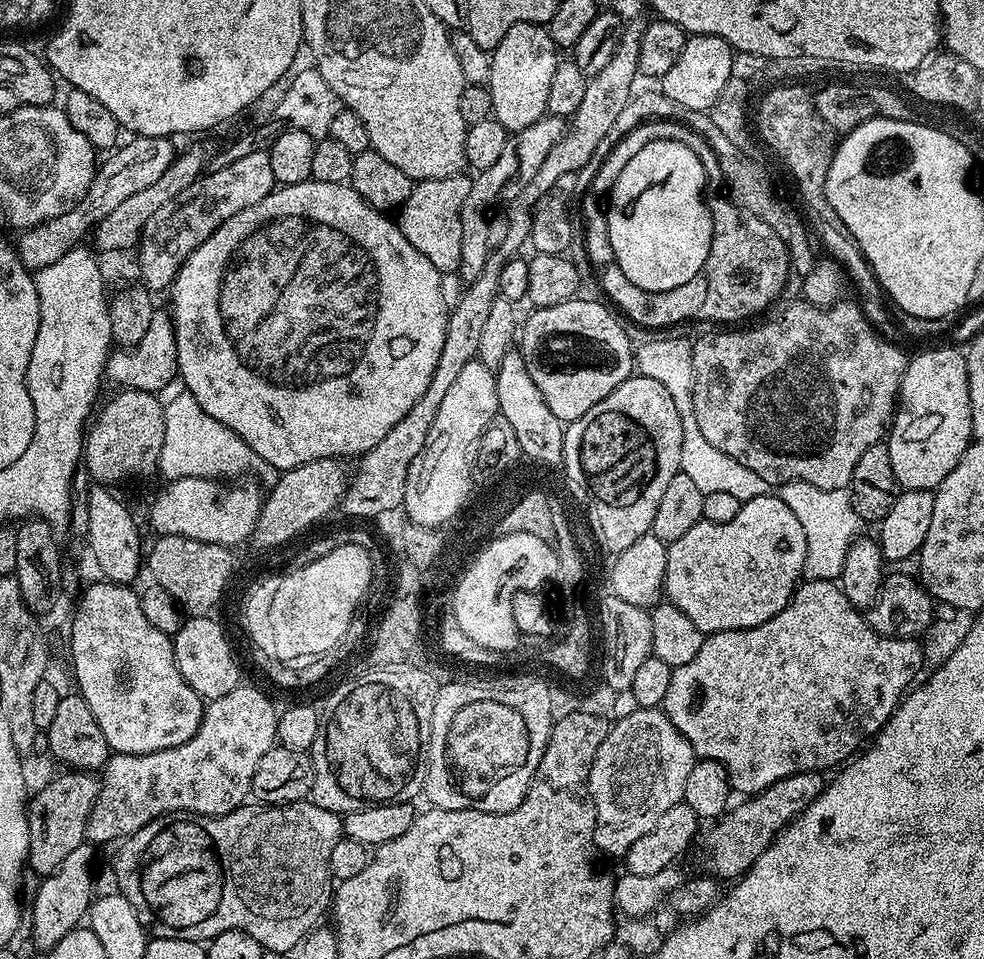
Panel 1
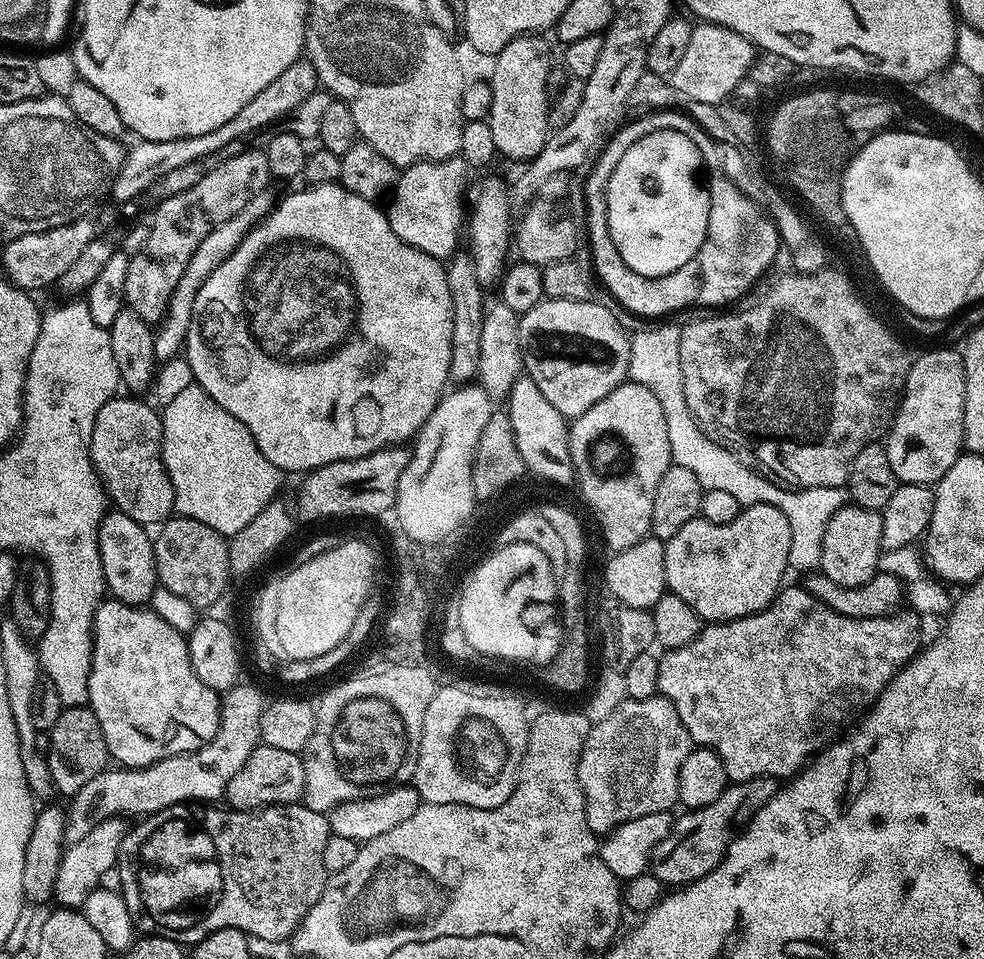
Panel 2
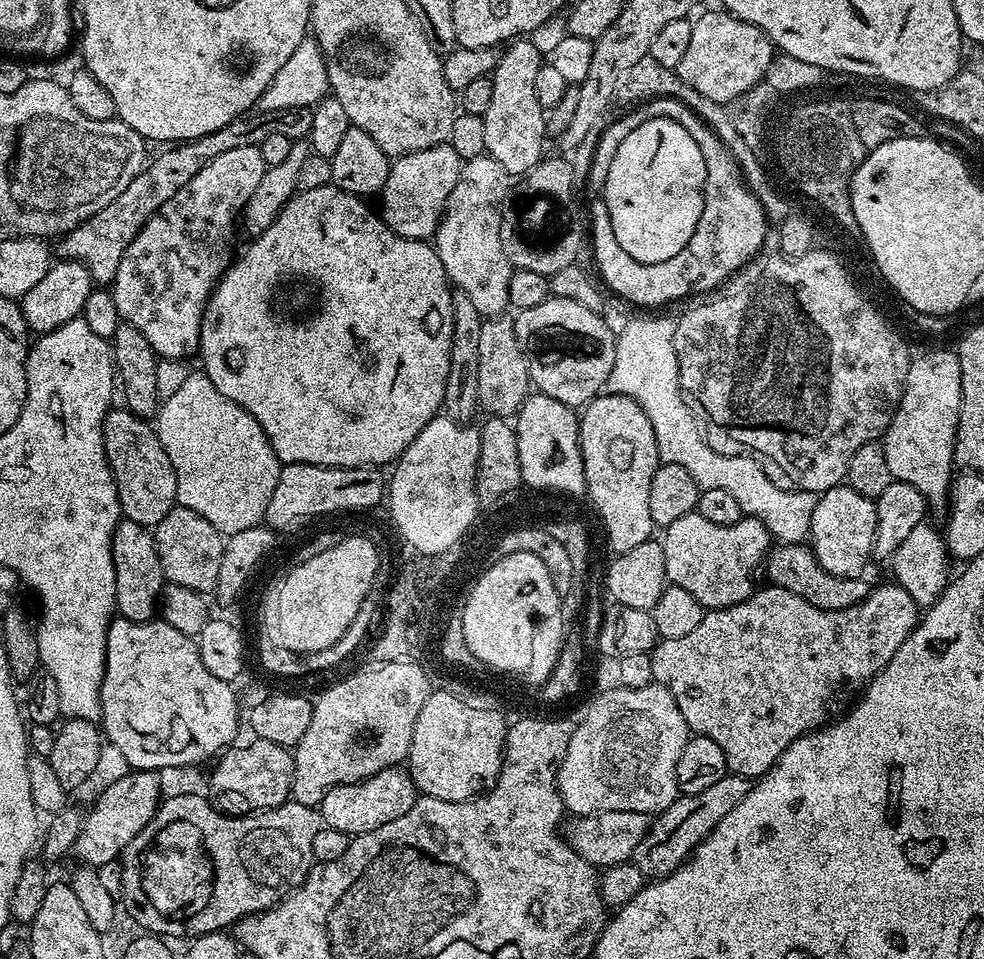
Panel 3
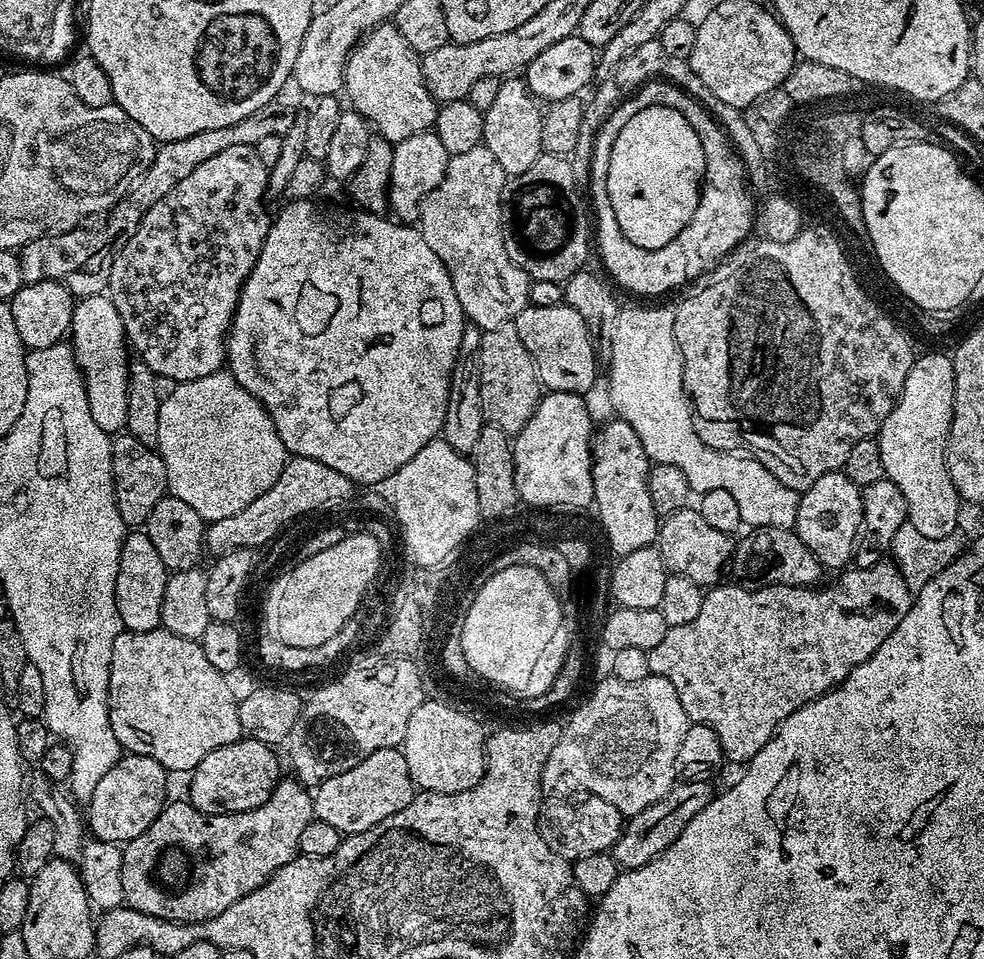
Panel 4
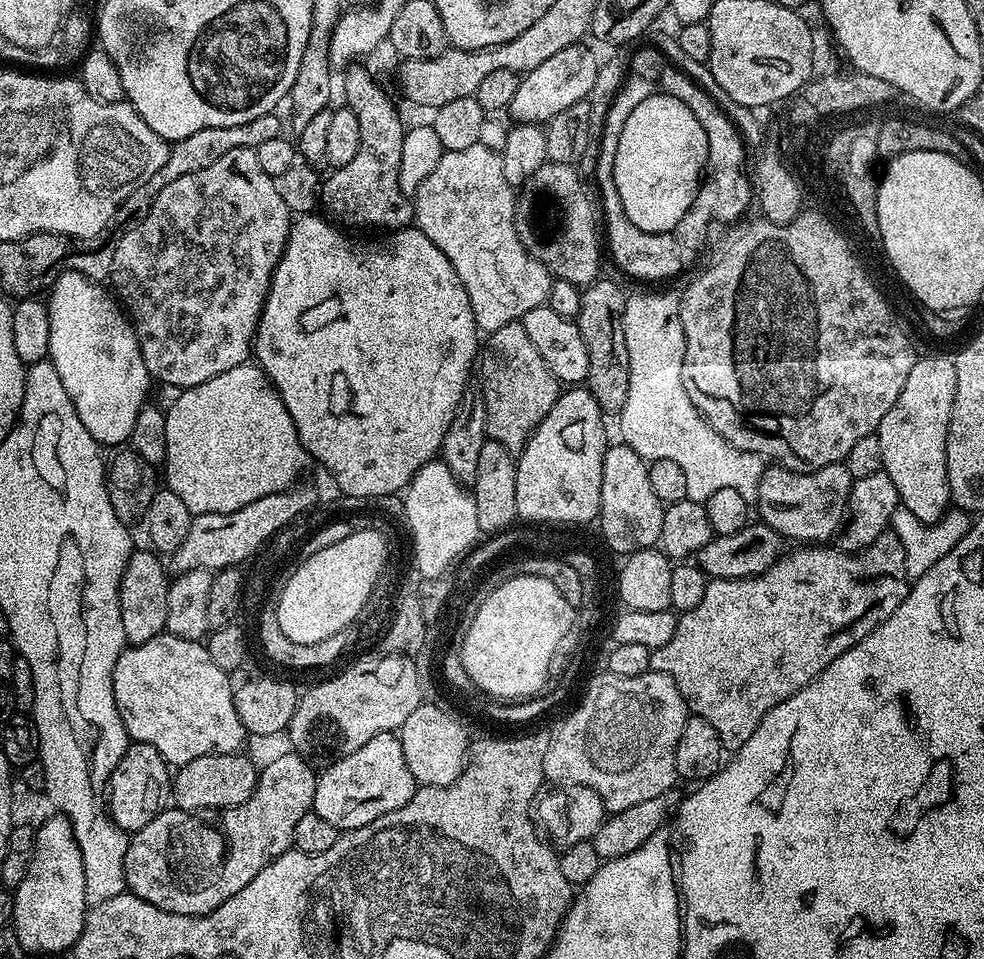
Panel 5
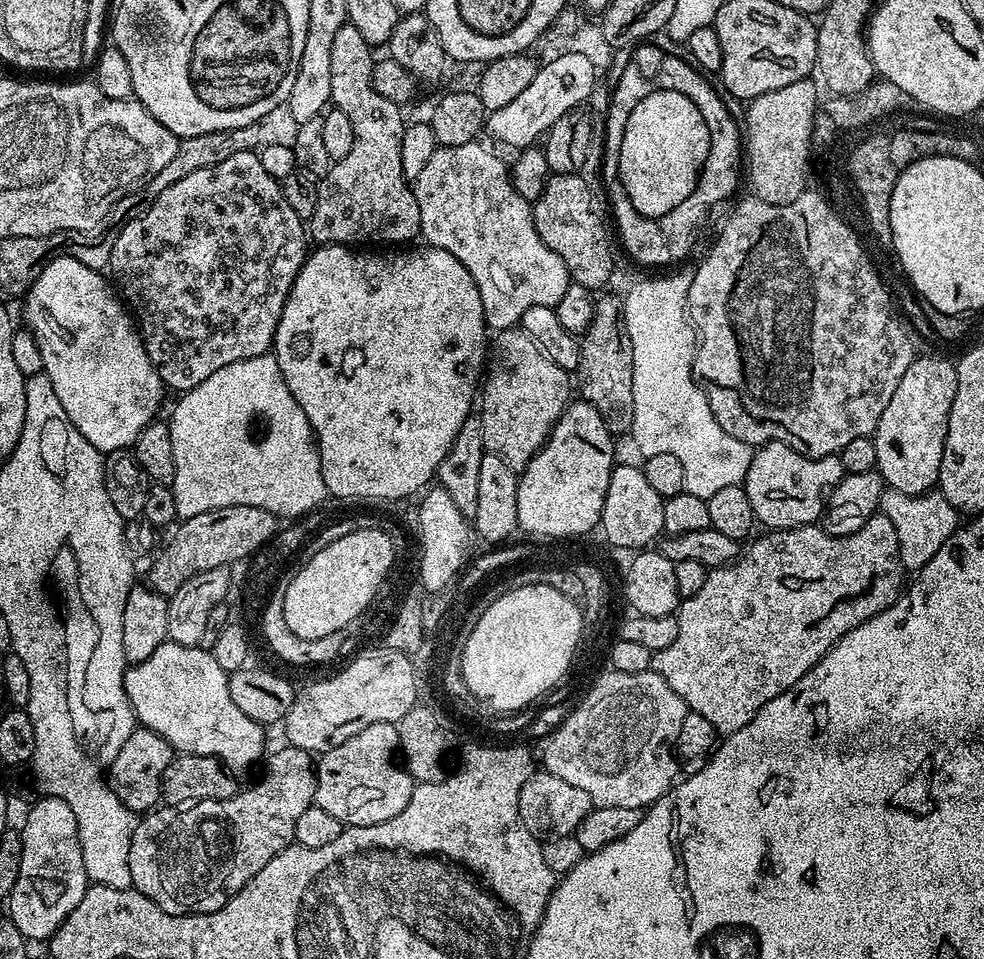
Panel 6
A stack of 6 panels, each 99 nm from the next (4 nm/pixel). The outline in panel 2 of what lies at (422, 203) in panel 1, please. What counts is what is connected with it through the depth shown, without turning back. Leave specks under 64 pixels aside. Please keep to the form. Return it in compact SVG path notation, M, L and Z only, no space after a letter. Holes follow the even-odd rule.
M459 154L449 160L419 160L410 164L396 177L396 183L390 193L386 215L390 230L402 238L410 246L422 250L422 254L430 254L441 262L447 261L457 251L456 243L462 240L462 225L466 220L466 189L469 187L470 169L468 163Z

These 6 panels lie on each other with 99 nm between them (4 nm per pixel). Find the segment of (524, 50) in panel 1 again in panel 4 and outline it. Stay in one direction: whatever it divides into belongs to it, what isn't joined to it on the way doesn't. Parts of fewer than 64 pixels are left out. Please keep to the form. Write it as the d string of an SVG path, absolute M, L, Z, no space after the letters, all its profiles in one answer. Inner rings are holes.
M504 78L500 81L498 98L494 98L494 106L484 113L483 147L498 158L498 166L502 166L505 174L519 178L544 151L542 146L542 108L535 96L528 91L527 83L520 78Z

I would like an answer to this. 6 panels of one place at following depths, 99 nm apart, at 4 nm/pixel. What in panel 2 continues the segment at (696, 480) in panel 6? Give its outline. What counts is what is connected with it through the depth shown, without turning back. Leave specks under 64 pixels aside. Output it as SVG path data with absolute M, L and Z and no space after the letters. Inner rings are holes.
M664 324L661 328L648 328L637 336L633 335L628 345L627 379L631 383L646 386L646 390L650 390L654 398L662 402L662 414L666 414L666 434L670 434L672 463L686 466L686 470L690 470L690 474L698 478L703 488L727 490L733 498L738 498L741 506L776 506L790 522L792 531L792 545L788 555L789 569L793 573L800 572L799 574L815 573L822 558L822 538L826 534L826 526L839 508L849 503L847 491L844 488L793 490L791 487L781 486L775 479L765 478L755 467L747 468L740 461L743 459L733 449L717 444L715 440L706 436L690 414L690 406L686 406L682 390L682 366L678 358L679 341L680 328L677 325Z

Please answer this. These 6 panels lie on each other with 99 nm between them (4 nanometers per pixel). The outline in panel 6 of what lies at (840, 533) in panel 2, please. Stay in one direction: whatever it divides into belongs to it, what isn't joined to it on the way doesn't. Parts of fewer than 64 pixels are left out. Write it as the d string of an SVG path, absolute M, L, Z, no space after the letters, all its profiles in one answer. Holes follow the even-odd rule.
M777 440L761 444L753 451L750 468L742 487L750 498L750 510L754 510L757 525L768 530L801 528L804 524L816 524L824 515L826 493L845 476L839 455L810 458L798 450Z

